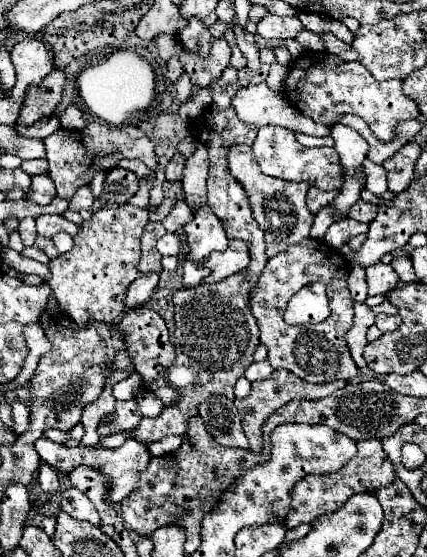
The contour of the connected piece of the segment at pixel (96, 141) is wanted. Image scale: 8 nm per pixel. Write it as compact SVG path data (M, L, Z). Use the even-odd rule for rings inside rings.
M92 121L80 131L58 129L56 133L52 133L50 137L44 139L44 145L46 145L46 153L48 153L46 155L48 163L50 163L48 173L56 183L58 197L68 199L68 201L74 197L74 193L80 187L90 185L94 175L102 173L104 169L112 169L112 167L108 167L110 161L114 161L118 165L120 159L140 159L152 171L156 171L154 143L140 127L134 127L134 125L106 125L100 121Z

